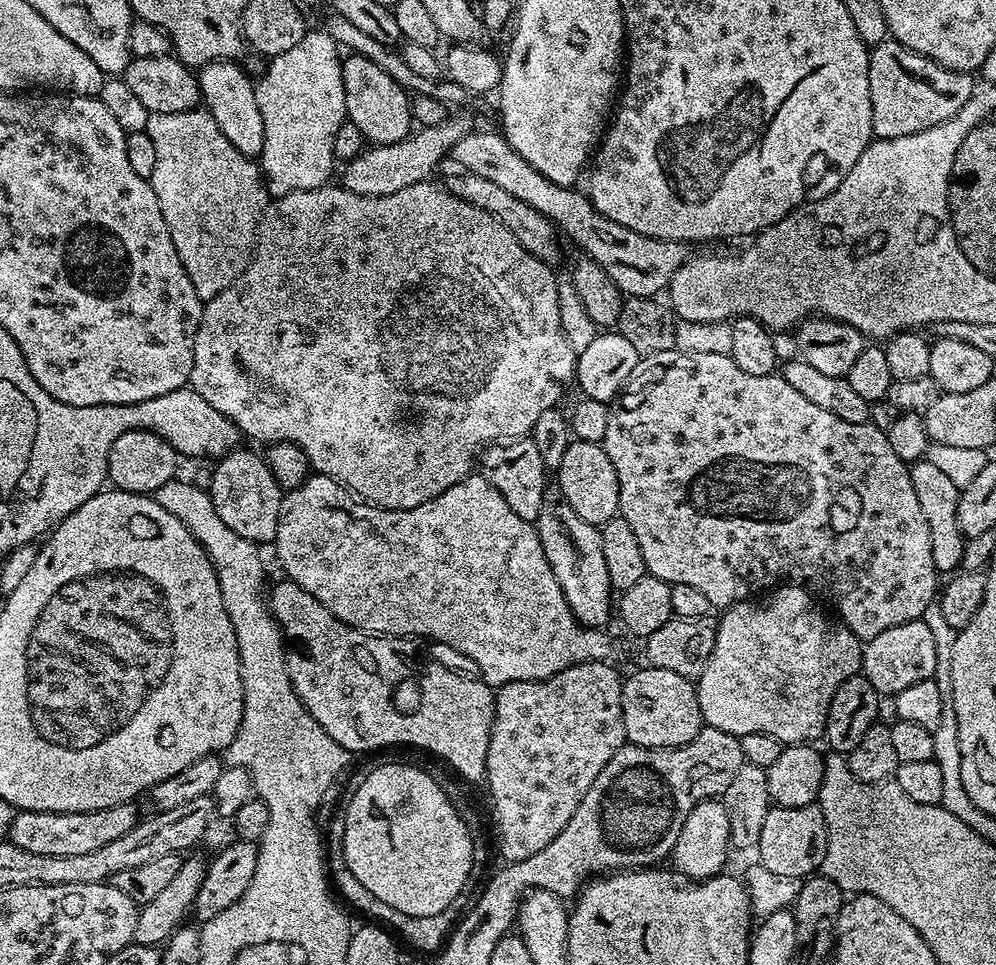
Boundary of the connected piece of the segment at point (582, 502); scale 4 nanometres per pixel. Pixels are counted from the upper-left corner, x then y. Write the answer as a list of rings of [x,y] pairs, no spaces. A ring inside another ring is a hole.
[[[573,439],[566,454],[562,454],[562,462],[555,468],[554,476],[560,483],[560,492],[564,495],[561,496],[563,503],[568,504],[570,510],[578,514],[578,518],[599,526],[619,513],[618,474],[614,474],[614,466],[603,444]]]

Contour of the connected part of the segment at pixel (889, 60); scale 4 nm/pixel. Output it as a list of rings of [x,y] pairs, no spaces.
[[[891,38],[871,49],[868,73],[872,134],[877,140],[893,140],[930,130],[930,126],[954,118],[974,94],[973,77],[969,73],[952,72]]]

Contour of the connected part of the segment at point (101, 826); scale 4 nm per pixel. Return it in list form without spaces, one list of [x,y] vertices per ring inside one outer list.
[[[135,803],[115,804],[93,812],[25,812],[17,811],[12,820],[10,839],[22,850],[30,850],[30,854],[86,854],[89,850],[102,850],[114,838],[122,838],[138,823]]]

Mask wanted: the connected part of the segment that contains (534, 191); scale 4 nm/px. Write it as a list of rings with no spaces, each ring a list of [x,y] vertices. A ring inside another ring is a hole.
[[[473,130],[452,147],[450,160],[460,167],[457,169],[478,174],[478,178],[487,178],[501,190],[514,194],[518,202],[526,202],[526,206],[542,214],[565,237],[568,235],[584,251],[581,253],[587,259],[602,266],[625,297],[659,297],[672,283],[674,274],[678,274],[680,267],[690,259],[689,245],[685,241],[638,234],[626,226],[618,226],[618,222],[610,222],[610,218],[597,212],[592,199],[583,191],[575,192],[575,187],[555,184],[538,174],[538,170],[534,170],[534,166],[530,166],[530,162],[526,162],[526,158],[522,158],[522,154],[518,154],[518,150],[514,150],[514,146],[510,146],[508,139],[499,131],[480,131]]]

